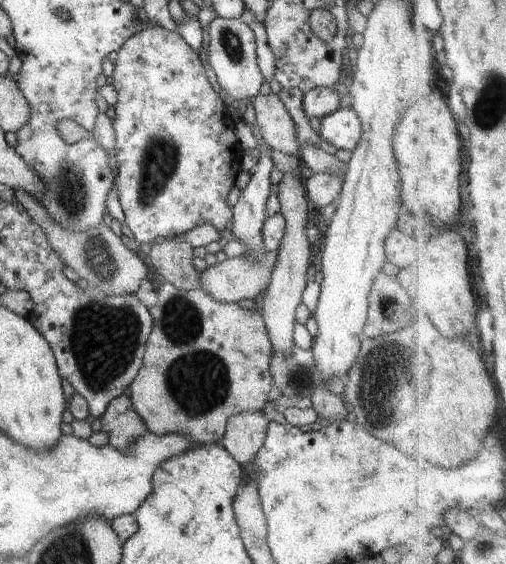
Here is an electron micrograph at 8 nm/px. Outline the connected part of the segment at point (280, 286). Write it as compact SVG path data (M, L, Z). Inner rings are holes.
M292 172L283 173L281 182L279 183L279 190L277 193L281 205L281 216L285 219L285 234L277 253L275 264L271 273L269 286L267 287L267 296L257 300L258 309L262 313L263 322L271 341L272 353L276 352L279 356L286 357L293 346L293 331L296 317L294 316L297 307L301 304L301 297L307 286L308 273L306 272L310 265L310 246L307 240L306 224L308 223L308 200L304 192L304 187L300 182L300 173Z

